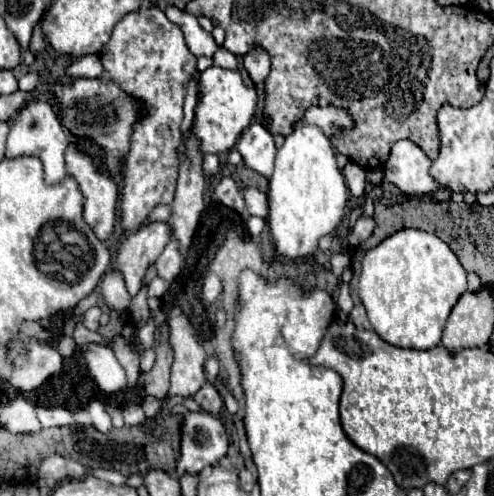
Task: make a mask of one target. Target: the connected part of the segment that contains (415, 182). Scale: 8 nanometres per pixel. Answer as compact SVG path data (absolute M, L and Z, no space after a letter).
M409 140L393 144L389 160L385 162L385 180L395 184L405 194L429 194L441 188L441 184L429 174L431 158Z

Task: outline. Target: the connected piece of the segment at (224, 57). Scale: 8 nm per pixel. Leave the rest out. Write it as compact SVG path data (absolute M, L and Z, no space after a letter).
M219 48L213 56L213 62L215 62L215 66L227 68L227 70L237 70L237 58L227 48Z

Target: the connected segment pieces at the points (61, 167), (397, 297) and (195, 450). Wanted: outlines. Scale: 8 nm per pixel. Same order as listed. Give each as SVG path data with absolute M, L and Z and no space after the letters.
M33 100L25 104L25 108L17 114L15 122L11 124L9 136L7 136L7 150L5 158L19 158L19 156L37 156L43 162L45 172L45 184L55 186L59 184L67 172L65 172L65 148L67 148L67 130L63 130L57 110L49 100Z
M409 228L399 230L387 240L383 240L379 246L371 248L363 258L359 298L367 308L367 316L373 330L385 342L397 348L415 348L415 350L435 348L441 342L441 334L451 308L465 290L467 290L465 270L457 260L457 256L449 250L449 246L441 238L423 230L409 230Z
M187 412L181 434L181 460L177 474L199 474L205 466L217 464L229 448L225 428L211 414Z

